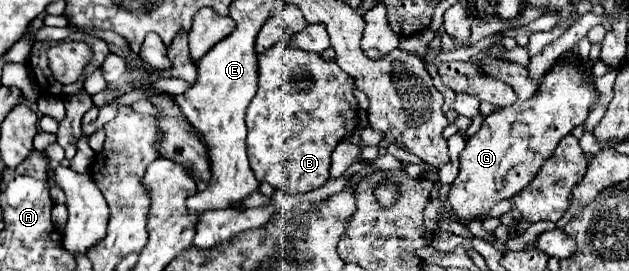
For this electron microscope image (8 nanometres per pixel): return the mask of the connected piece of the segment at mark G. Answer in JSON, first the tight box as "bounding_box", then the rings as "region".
{"bounding_box":[438,52,596,224],"region":[[[572,52],[542,78],[534,98],[494,110],[484,118],[482,128],[466,140],[466,148],[458,156],[458,176],[438,212],[438,220],[456,218],[460,224],[470,224],[472,220],[484,222],[490,218],[488,214],[494,204],[512,198],[534,180],[542,162],[552,156],[558,142],[586,120],[594,100],[596,90],[592,80],[584,80],[584,70]]]}

